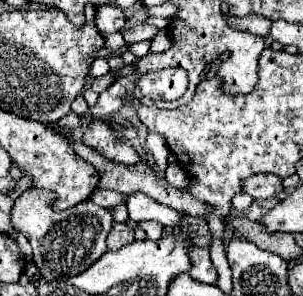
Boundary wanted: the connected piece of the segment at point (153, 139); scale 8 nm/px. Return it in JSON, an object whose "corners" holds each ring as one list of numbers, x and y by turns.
{"corners":[[149,132,149,136,147,136,147,148,155,156,157,168,163,172,167,168,167,156,169,156,169,148,167,148,163,136,161,134,155,134,155,132]]}

